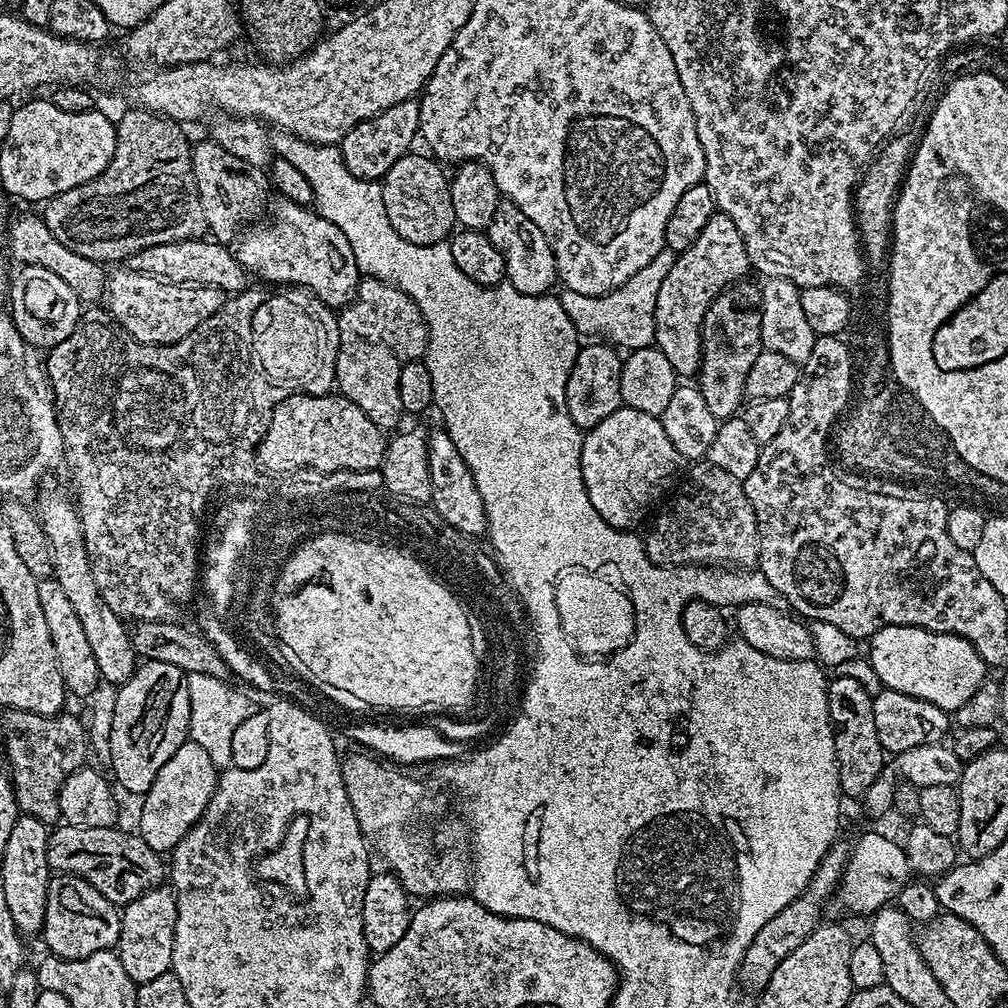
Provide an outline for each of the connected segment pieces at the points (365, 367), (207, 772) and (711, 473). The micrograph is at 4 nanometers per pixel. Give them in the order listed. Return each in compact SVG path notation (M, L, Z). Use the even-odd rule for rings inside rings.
M361 279L356 297L338 312L335 387L370 422L385 430L395 429L404 412L398 402L398 374L402 374L402 366L421 359L427 350L428 327L415 300L385 280Z
M191 738L184 741L174 754L170 754L170 762L158 770L158 778L150 786L150 790L143 793L144 805L140 808L140 828L138 834L146 842L146 846L161 854L171 853L184 835L189 832L200 816L206 810L210 798L216 789L218 766Z
M696 462L689 468L692 469L681 482L676 497L651 517L652 525L649 526L648 533L643 533L644 549L648 557L655 564L663 565L755 565L760 558L760 527L756 521L754 506L750 506L750 498L746 498L746 490L741 480L707 462Z

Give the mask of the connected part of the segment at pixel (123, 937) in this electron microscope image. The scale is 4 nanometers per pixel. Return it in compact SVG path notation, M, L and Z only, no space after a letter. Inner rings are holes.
M161 886L142 894L134 902L123 905L120 918L120 943L118 955L126 974L137 985L166 974L172 967L172 947L174 946L174 926L176 925L176 897L168 886Z

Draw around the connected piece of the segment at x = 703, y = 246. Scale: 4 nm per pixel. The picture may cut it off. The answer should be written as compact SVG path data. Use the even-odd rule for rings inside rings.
M718 210L710 222L706 222L702 234L694 238L687 250L677 255L670 274L663 279L658 291L655 347L666 356L670 366L674 366L677 377L692 378L699 373L702 322L706 310L719 292L743 281L747 272L750 272L750 265L742 234L738 234L738 226L730 222L728 215Z

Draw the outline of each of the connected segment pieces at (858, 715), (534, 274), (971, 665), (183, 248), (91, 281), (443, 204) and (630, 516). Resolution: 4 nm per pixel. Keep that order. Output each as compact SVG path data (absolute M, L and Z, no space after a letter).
M836 674L828 680L828 713L830 714L830 722L832 723L832 733L834 734L834 750L836 751L836 761L838 762L838 782L840 783L841 793L845 797L856 796L856 798L862 798L870 790L870 786L874 786L874 782L878 778L878 774L883 770L886 763L886 753L882 742L878 742L878 730L874 730L874 706L872 705L873 693L867 692L864 689L864 684L860 680L855 680L852 676L838 676L842 674Z
M501 199L498 210L494 210L494 222L486 229L490 242L498 246L502 258L506 262L507 283L514 286L522 294L542 296L553 291L552 283L557 283L556 263L550 250L550 242L546 242L546 234L514 206L512 200Z
M886 626L873 634L867 644L872 672L883 687L934 702L949 714L970 699L986 679L984 659L961 636L914 626Z
M211 238L146 246L128 257L126 264L135 272L145 272L159 280L168 280L171 284L206 284L209 288L218 288L225 294L243 292L246 288L246 273L236 261L235 251Z
M43 215L20 216L17 220L15 217L8 225L6 247L9 248L7 251L13 261L20 260L19 263L21 265L42 267L45 270L50 270L53 274L58 274L63 282L66 282L66 285L70 286L71 290L74 290L74 294L85 305L95 305L99 301L96 299L99 296L101 299L105 295L105 265L98 260L82 258L82 254L74 254L74 250L62 246L62 242L58 242L58 238L54 238L54 234L50 234Z
M409 154L398 158L398 162L394 162L394 166L390 166L390 170L384 175L380 184L382 206L386 206L386 218L390 218L390 226L394 226L394 230L398 230L398 234L402 234L402 238L406 238L406 242L438 244L451 237L456 224L454 206L450 202L450 190L448 189L450 180L446 172L444 176L443 170L445 171L445 169L431 155L423 155Z
M622 406L610 418L598 422L598 426L587 429L582 450L586 494L590 494L594 510L598 510L607 524L635 529L635 524L657 507L656 499L667 490L676 463L681 460L678 450L674 450L674 442L666 438L661 417Z

